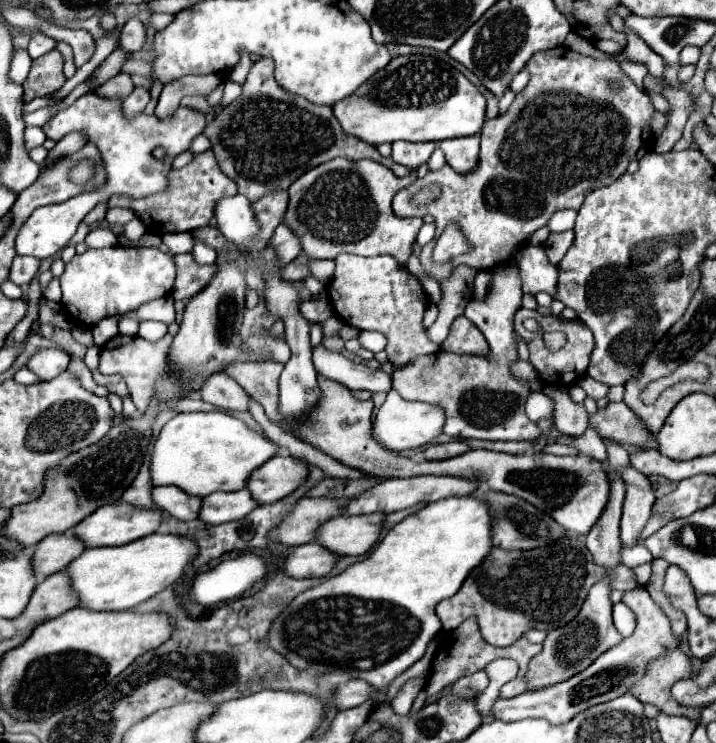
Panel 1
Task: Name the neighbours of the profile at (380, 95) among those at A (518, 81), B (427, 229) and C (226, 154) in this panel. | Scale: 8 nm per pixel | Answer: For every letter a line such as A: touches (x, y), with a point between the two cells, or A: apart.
A: apart
B: apart
C: touches (350, 133)

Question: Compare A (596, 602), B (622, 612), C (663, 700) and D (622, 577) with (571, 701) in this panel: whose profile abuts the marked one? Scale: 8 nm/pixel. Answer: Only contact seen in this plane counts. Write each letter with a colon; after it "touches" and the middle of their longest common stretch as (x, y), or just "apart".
A: touches (579, 672)
B: touches (635, 617)
C: touches (648, 665)
D: touches (633, 589)

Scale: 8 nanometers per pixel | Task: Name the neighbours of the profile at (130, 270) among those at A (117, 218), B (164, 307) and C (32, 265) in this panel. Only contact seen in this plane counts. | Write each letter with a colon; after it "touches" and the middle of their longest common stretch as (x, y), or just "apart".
A: apart
B: touches (147, 301)
C: apart

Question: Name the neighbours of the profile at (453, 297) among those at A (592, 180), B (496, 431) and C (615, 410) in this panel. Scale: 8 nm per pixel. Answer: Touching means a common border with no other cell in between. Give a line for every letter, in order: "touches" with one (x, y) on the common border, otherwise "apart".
A: touches (456, 268)
B: touches (466, 305)
C: apart

